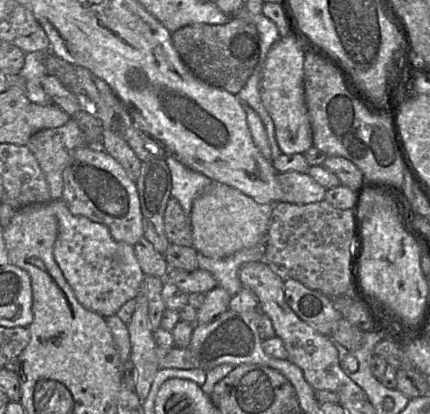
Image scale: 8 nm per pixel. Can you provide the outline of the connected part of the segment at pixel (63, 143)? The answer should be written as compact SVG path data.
M70 119L66 124L60 127L42 129L29 138L26 146L34 154L46 177L52 200L62 198L63 172L70 162L73 152L77 148L86 145L88 145L86 136L78 123L73 119Z

